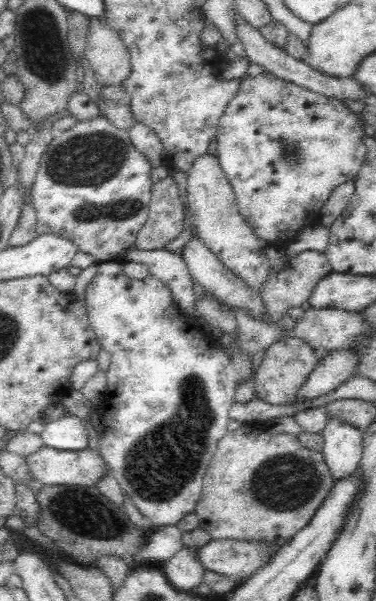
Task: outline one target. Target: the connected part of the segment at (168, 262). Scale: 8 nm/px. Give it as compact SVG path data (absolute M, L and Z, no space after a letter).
M135 246L126 248L113 260L121 262L139 262L145 264L149 274L163 280L173 293L173 304L179 306L180 313L195 319L196 298L191 289L193 278L187 270L183 257L178 252L155 249L143 250Z

